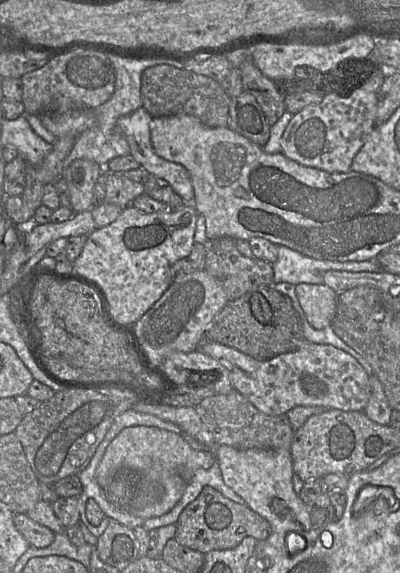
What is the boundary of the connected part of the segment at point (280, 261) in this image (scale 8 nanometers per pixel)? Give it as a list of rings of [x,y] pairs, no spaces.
[[[278,245],[278,259],[272,264],[274,283],[287,282],[322,284],[323,274],[329,270],[349,272],[384,271],[377,260],[329,261],[307,257],[298,251]]]

